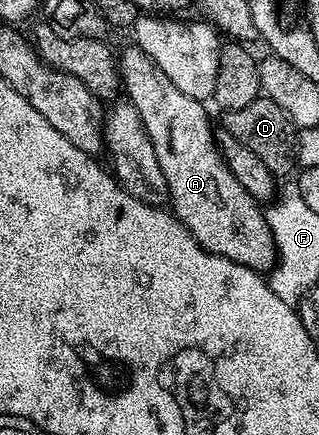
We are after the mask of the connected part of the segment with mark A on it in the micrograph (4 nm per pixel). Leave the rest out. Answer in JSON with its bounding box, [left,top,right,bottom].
[116,45,276,273]

